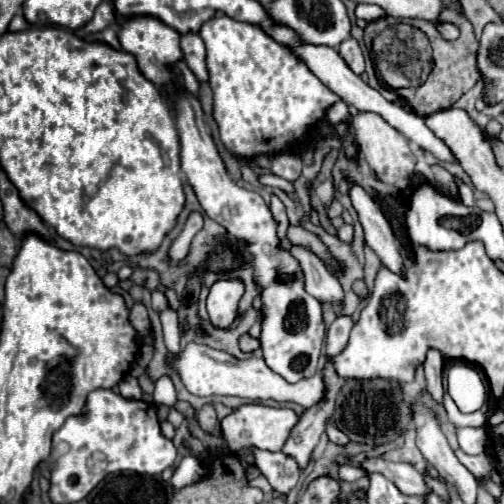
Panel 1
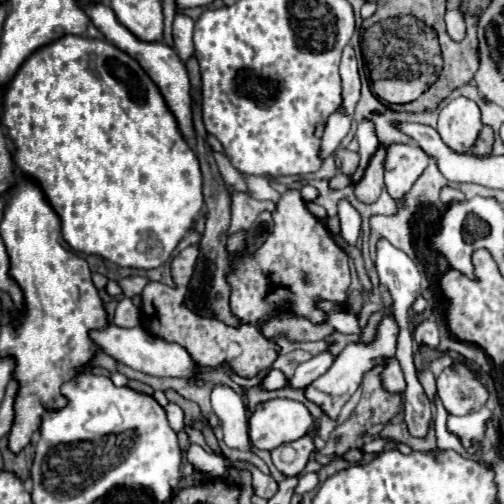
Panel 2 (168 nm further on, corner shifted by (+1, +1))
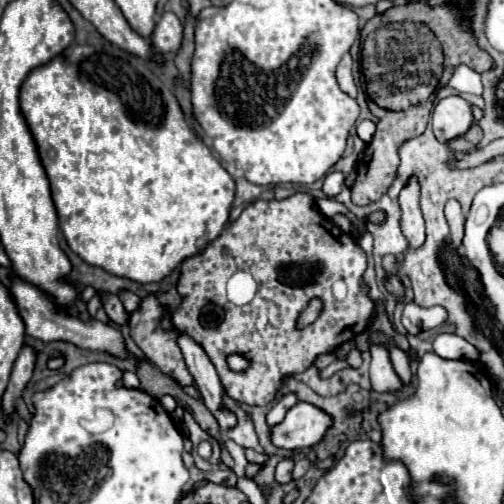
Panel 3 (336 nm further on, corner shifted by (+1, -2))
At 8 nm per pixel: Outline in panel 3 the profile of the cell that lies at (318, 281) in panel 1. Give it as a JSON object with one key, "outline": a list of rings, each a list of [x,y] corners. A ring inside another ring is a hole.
{"outline":[[[370,345],[372,353],[372,365],[370,365],[370,379],[372,379],[372,391],[376,393],[386,393],[400,389],[400,379],[394,373],[394,367],[390,363],[386,347],[380,345]]]}

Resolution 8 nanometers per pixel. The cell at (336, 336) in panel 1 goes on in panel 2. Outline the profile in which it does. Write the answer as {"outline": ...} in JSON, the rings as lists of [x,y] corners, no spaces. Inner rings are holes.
{"outline":[[[324,350],[318,356],[314,356],[312,360],[300,364],[296,368],[296,374],[290,378],[290,388],[306,388],[312,380],[316,380],[318,376],[322,376],[330,368],[332,362],[334,362],[332,352]]]}

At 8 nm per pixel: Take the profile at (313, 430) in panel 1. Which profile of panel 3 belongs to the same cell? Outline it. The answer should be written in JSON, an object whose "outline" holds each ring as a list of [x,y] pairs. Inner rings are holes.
{"outline":[[[284,459],[278,463],[276,467],[276,475],[274,475],[274,481],[284,485],[284,483],[290,483],[292,481],[292,467],[294,467],[294,461],[292,459]]]}

